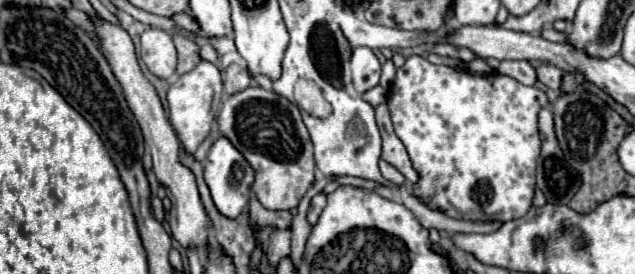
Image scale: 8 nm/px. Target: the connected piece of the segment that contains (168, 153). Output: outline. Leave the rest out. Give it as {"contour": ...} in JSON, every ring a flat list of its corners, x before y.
{"contour":[[93,18,93,24,95,24,95,28,97,28,99,36,101,36,101,52,107,58,115,78,121,82,125,98,127,98,127,104,129,104,131,112,135,114,135,118,137,118,137,122,141,126,141,132,143,132,143,138,145,138,145,146,149,146,149,152,153,156,153,172,155,172,159,184,165,186,167,196,169,196,169,200,173,204,171,206,171,214,169,214,169,224,171,224,173,238,185,250,189,250,191,246,199,248,199,250,207,250,209,236,211,236,211,226,209,226,209,216,205,212,205,206,203,206,203,202,199,198,195,176,179,160,179,150,181,150,179,138,177,138,171,122,167,122,167,114,165,114,165,110,161,106,161,100,159,100,155,88,143,76,143,72,141,72,141,68,137,64,135,48,133,48,133,42,131,42,129,34,121,26,113,26,107,20,95,20]]}

